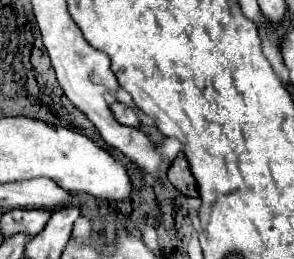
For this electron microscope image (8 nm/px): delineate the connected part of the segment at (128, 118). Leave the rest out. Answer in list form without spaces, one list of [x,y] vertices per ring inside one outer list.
[[[111,103],[109,109],[111,109],[113,117],[115,117],[121,125],[131,125],[131,127],[137,127],[137,125],[139,125],[139,119],[137,119],[137,115],[133,113],[133,109],[125,107],[123,103]]]

